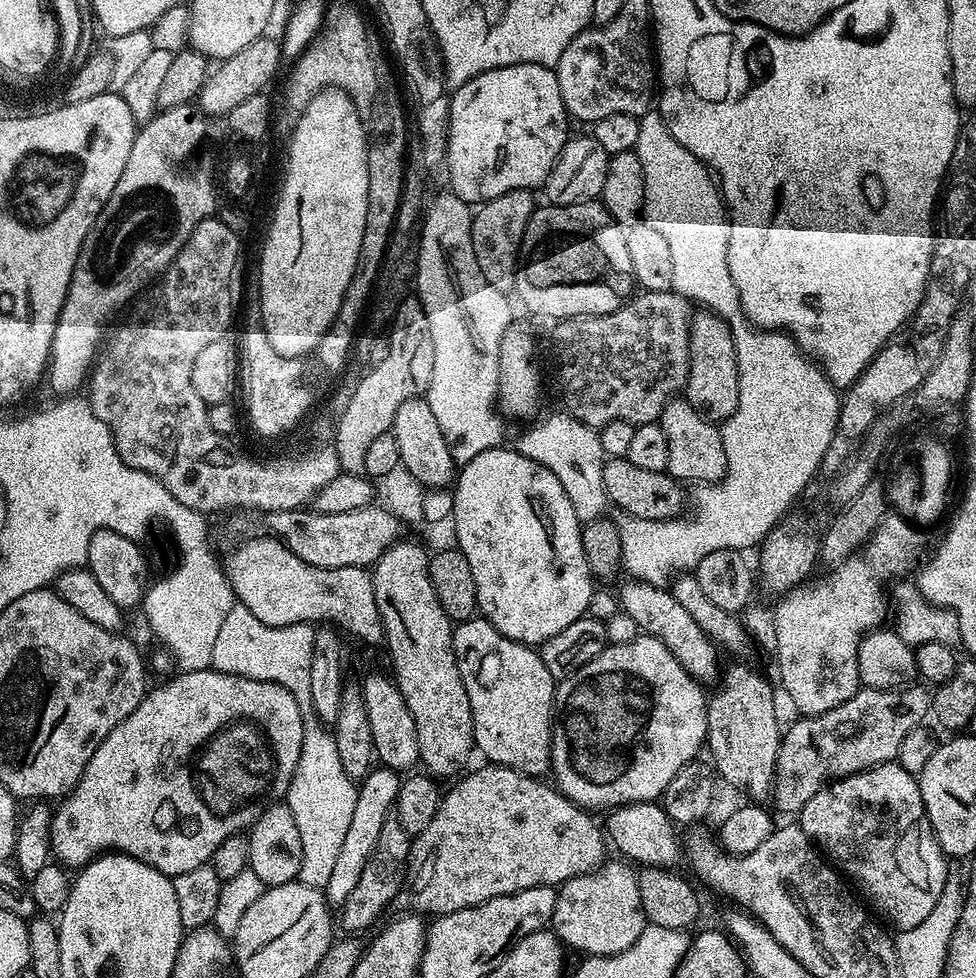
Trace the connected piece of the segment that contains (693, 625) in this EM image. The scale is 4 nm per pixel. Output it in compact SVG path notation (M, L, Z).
M628 578L625 581L620 592L618 591L619 607L626 614L630 614L634 622L638 622L641 633L662 641L666 648L678 658L678 662L682 662L686 671L700 681L701 685L715 685L722 672L721 653L717 645L713 644L711 638L698 626L698 622L694 622L694 618L690 618L690 613L679 604L678 598L674 598L672 591L641 580Z

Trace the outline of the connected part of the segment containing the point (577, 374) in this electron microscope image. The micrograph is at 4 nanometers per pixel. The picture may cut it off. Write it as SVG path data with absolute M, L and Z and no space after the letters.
M646 292L633 295L617 312L606 316L572 316L559 321L552 332L556 351L556 384L567 415L597 430L610 422L655 424L671 400L687 389L690 362L690 338L694 305L677 292Z

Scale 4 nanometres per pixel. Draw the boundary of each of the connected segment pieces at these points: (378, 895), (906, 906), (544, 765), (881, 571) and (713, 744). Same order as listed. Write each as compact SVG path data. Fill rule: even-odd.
M390 818L386 826L382 826L382 838L378 838L378 846L366 866L362 870L362 878L354 888L354 894L344 905L342 920L345 933L364 932L391 904L399 897L408 879L408 862L412 859L412 840L408 831L400 825L396 818Z
M899 763L879 764L864 772L855 772L853 776L845 776L843 780L832 781L806 802L798 814L798 823L809 840L823 849L827 859L872 899L871 907L876 907L885 916L883 919L889 925L893 924L893 929L905 932L918 926L918 922L926 922L930 910L938 906L938 898L942 898L946 886L949 861L926 823L917 781L902 778Z
M473 618L459 621L453 627L452 641L458 670L462 674L462 686L466 686L466 698L470 698L470 714L474 722L474 748L485 756L485 761L501 768L512 768L527 776L543 777L550 768L552 750L552 725L554 709L558 704L556 688L558 681L546 670L539 651L535 647L522 644L519 640L506 638L489 620Z
M889 514L863 545L862 554L835 565L817 584L805 582L775 601L778 684L794 698L801 717L826 714L860 691L860 640L877 631L890 616L890 600L880 580L903 577L917 567L924 544L915 531L909 521Z
M732 662L723 669L716 693L708 700L707 751L712 751L711 763L719 779L733 784L748 795L752 802L767 801L776 784L776 767L782 728L774 716L773 685L768 685L764 676L759 676L744 662Z

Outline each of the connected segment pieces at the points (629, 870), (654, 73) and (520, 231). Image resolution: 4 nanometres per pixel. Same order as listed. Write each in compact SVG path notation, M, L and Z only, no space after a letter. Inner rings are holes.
M606 862L594 872L587 872L582 876L575 876L566 881L565 884L559 885L556 894L556 913L552 915L551 931L556 933L561 944L572 948L576 952L584 952L585 957L590 956L617 956L644 933L644 929L649 927L648 919L644 916L642 910L642 894L638 890L640 881L637 869L631 863L620 862L624 864L611 864Z
M635 4L624 8L622 14L609 24L585 28L570 42L570 46L566 46L566 50L562 50L562 58L554 62L562 102L573 121L585 120L585 125L591 126L597 120L614 118L616 114L643 118L653 107L658 96L658 60L654 55L654 40L649 25L640 24L640 19L646 16L645 5Z
M528 190L511 192L509 196L479 205L472 218L472 244L478 258L478 266L486 282L490 282L490 286L505 294L511 293L511 288L513 291L518 284L518 269L522 264L520 247L525 247L528 224L531 223L532 214L538 207L537 201L532 201L532 196L533 193Z

